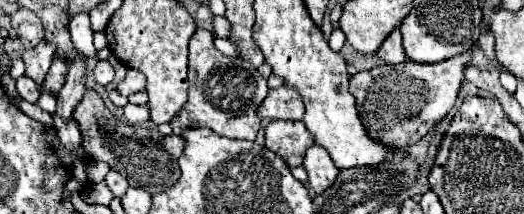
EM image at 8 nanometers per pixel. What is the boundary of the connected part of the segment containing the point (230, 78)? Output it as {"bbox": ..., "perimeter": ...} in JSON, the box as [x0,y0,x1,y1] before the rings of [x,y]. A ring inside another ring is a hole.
{"bbox":[170,29,268,141],"perimeter":[[[196,29],[196,33],[190,39],[188,81],[188,103],[170,123],[176,135],[180,135],[188,127],[208,127],[224,137],[246,141],[256,139],[256,133],[260,129],[260,117],[256,111],[268,95],[268,81],[258,73],[254,65],[250,65],[250,61],[222,55],[214,47],[212,33]]]}

